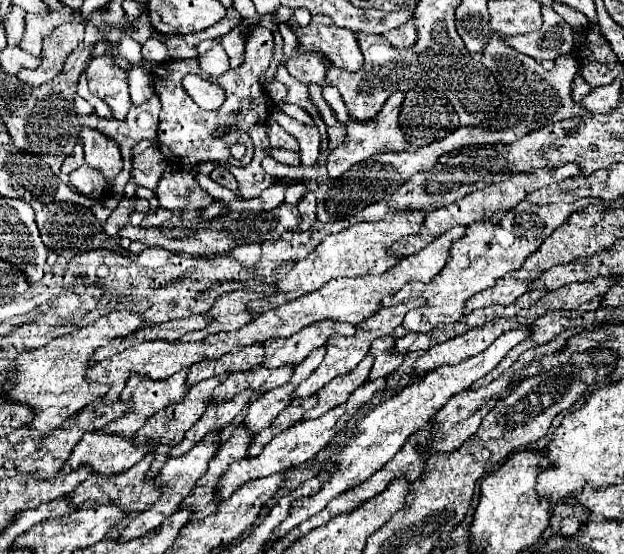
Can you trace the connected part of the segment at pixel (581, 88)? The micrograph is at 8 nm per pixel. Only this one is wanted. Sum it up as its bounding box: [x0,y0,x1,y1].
[572,74,592,102]

